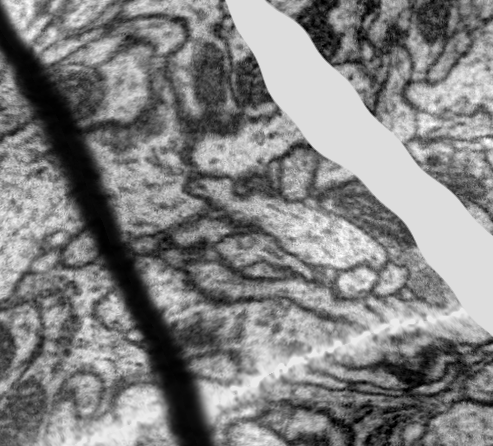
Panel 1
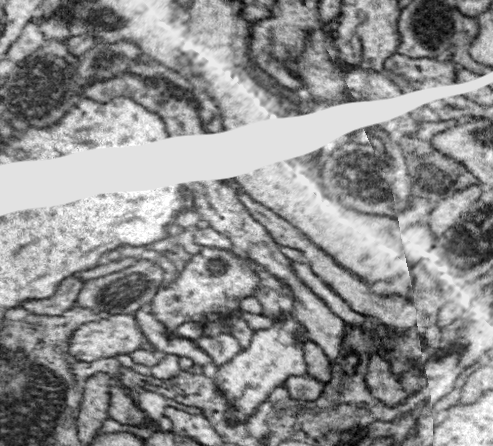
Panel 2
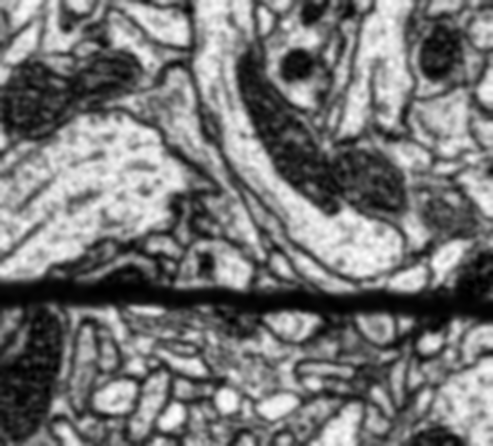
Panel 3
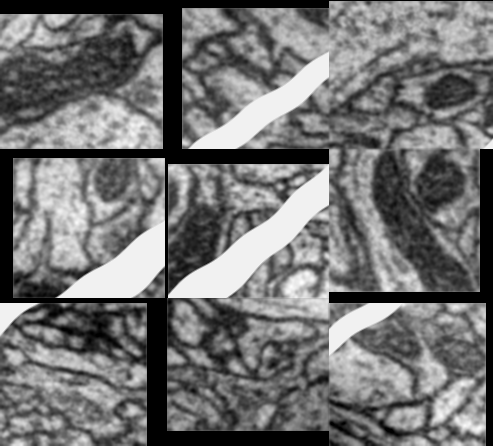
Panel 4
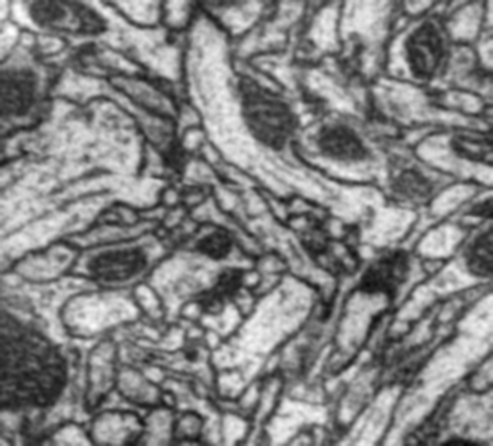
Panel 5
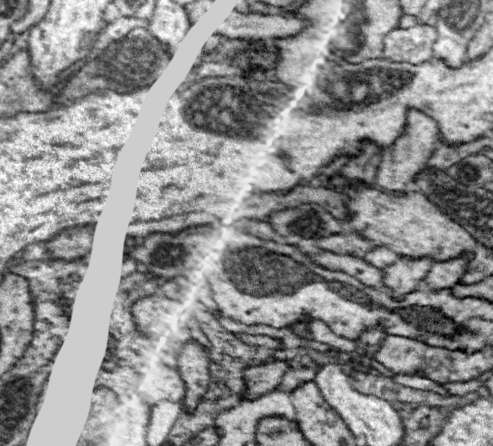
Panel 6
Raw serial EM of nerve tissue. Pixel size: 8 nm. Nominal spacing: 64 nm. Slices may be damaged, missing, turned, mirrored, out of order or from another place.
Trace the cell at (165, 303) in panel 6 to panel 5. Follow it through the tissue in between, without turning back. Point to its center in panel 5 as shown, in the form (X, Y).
(90, 313)

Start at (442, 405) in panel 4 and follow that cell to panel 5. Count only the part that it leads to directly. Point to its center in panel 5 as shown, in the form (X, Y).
(448, 203)

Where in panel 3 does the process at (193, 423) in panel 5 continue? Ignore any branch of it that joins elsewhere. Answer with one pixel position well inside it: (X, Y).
(183, 389)

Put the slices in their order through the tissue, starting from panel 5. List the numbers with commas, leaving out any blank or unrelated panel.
5, 2, 3, 4, 1, 6

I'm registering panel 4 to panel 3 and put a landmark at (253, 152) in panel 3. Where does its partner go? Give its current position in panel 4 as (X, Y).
(398, 275)

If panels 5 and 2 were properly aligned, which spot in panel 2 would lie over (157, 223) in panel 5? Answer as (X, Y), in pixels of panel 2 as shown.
(153, 251)

